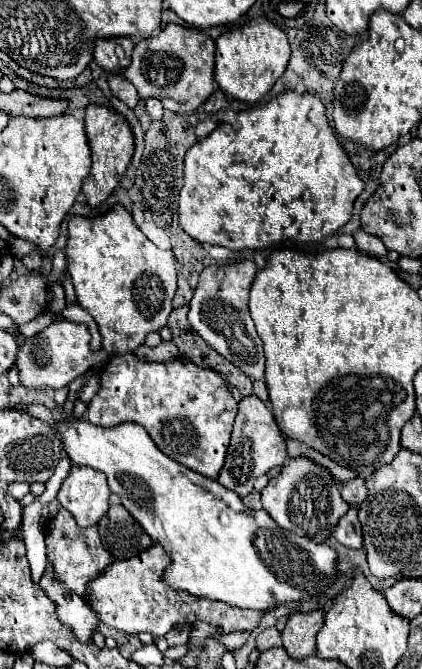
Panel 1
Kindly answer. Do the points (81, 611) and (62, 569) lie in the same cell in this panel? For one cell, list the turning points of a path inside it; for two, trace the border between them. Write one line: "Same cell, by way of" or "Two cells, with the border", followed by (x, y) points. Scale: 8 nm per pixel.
Two cells, with the border (48, 564), (52, 568), (56, 582), (61, 582), (73, 593), (77, 593), (79, 597), (88, 600)

